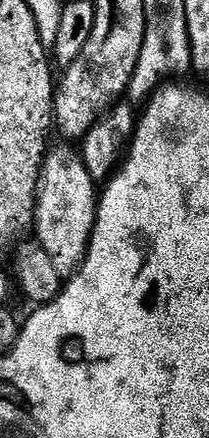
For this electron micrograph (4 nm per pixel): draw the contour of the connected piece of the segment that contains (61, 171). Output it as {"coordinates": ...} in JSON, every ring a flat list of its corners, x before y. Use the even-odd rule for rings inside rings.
{"coordinates":[[65,144,58,148,50,147,41,166,41,180,37,183,35,240,43,246,43,250,47,250,51,262,55,262,55,270,72,274,85,261,89,249,89,239,97,217,99,188,81,159,80,151]]}

